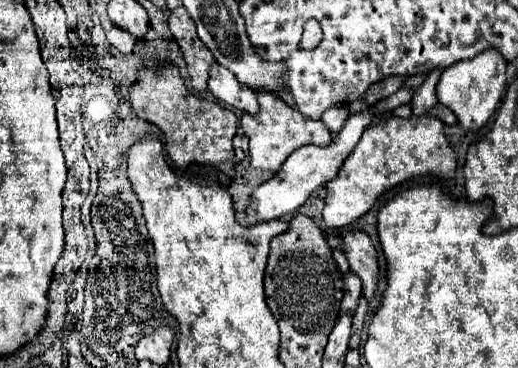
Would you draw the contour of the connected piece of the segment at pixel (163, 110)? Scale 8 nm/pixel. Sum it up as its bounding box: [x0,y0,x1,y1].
[130,65,238,179]

